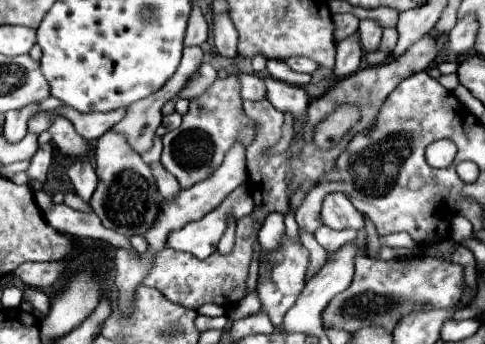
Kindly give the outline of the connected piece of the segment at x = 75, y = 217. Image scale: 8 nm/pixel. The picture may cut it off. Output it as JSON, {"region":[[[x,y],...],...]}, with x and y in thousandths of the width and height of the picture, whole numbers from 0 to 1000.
{"region":[[[105,590],[105,602],[97,613],[89,613],[89,631],[109,666],[118,666],[126,677],[204,695],[233,718],[254,718],[254,724],[274,730],[274,718],[266,712],[266,689],[212,660],[212,648],[204,642],[204,631],[192,613],[171,619],[171,613],[155,613],[146,602],[138,602],[134,590],[126,590],[126,596]]]}

